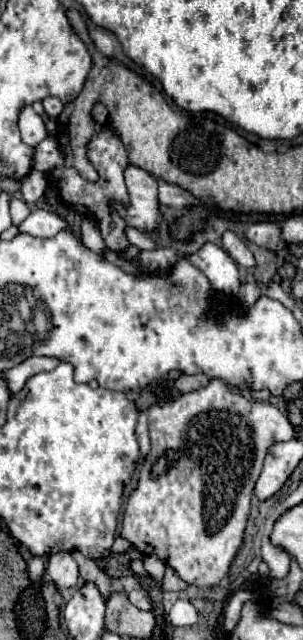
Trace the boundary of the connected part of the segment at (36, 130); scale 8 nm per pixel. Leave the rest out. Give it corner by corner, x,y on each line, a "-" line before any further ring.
26,106
20,112
20,132
22,132
22,140
24,144
36,148
48,134
44,130
44,120
42,116
38,116
32,106

